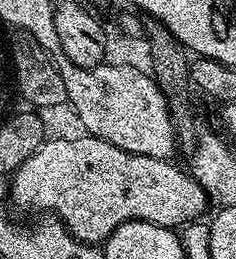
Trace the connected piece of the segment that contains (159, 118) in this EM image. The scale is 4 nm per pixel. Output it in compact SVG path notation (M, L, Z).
M63 49L51 51L59 59L68 104L76 112L86 134L103 139L131 154L147 155L161 160L170 158L177 145L165 97L157 82L137 65L122 63L117 69L87 69L69 65L61 59Z

